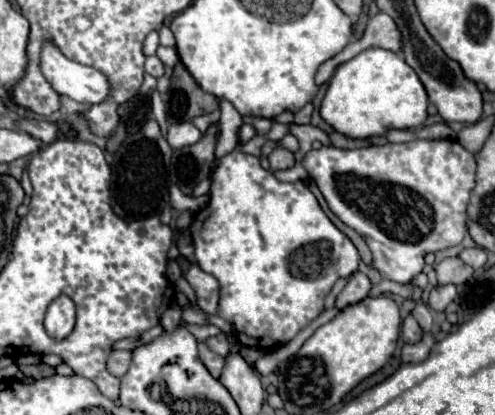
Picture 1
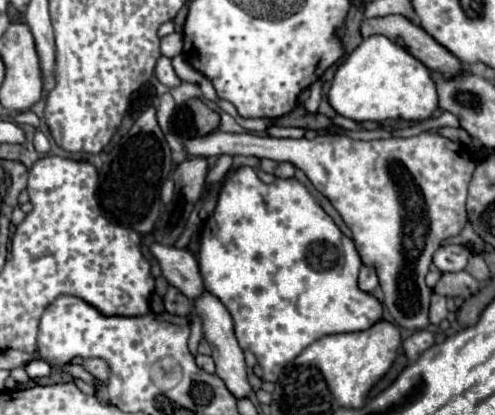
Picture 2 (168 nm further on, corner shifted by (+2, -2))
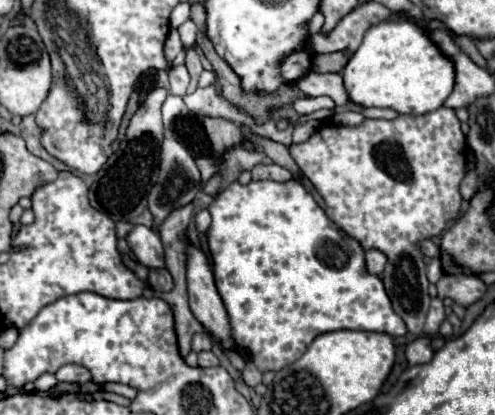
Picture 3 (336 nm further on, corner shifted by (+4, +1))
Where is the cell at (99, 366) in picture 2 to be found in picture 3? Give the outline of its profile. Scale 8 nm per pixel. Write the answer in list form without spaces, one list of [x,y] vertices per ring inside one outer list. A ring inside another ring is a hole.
[[[64,364],[62,368],[58,368],[58,372],[54,376],[60,382],[76,382],[76,384],[92,380],[90,370],[84,368],[84,366],[80,366],[80,364]]]

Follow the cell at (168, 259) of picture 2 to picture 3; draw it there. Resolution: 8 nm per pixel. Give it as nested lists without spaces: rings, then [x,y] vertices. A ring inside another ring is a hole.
[[[134,226],[134,230],[126,236],[130,248],[134,250],[140,264],[148,268],[166,268],[164,248],[160,236],[146,226]]]

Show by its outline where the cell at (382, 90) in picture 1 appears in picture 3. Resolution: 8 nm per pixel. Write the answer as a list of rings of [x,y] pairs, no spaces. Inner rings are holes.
[[[390,20],[372,26],[340,76],[352,104],[362,108],[392,108],[398,114],[414,116],[438,110],[454,86],[452,62],[440,54],[420,26],[408,20]]]

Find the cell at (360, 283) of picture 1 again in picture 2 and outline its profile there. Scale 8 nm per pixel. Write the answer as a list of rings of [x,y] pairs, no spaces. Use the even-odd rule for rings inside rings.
[[[362,265],[358,285],[360,285],[362,291],[372,293],[372,291],[378,287],[378,275],[376,275],[376,269],[374,269],[374,267],[368,267],[368,265]]]

